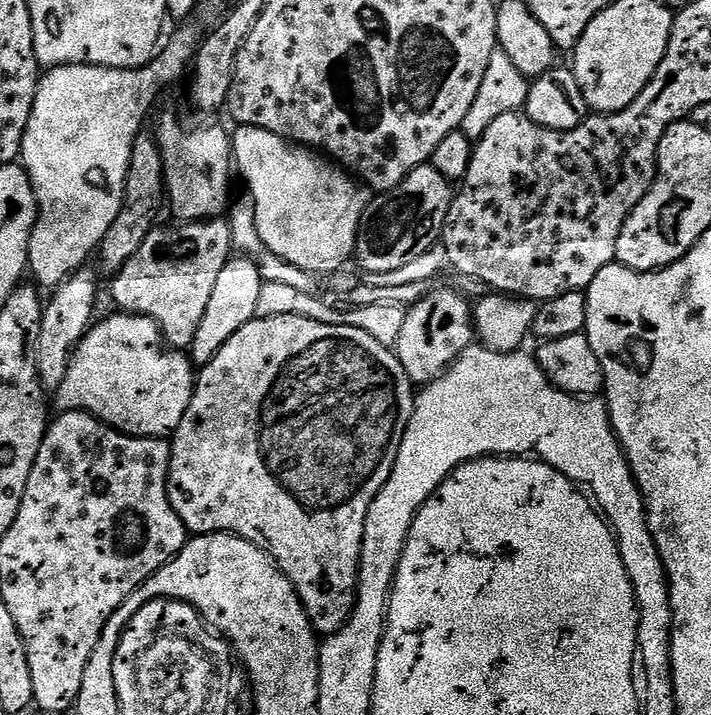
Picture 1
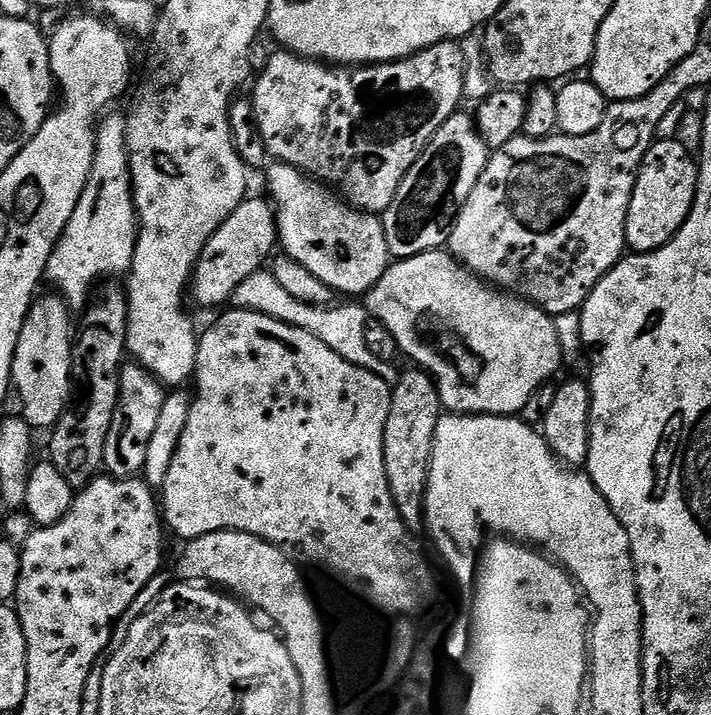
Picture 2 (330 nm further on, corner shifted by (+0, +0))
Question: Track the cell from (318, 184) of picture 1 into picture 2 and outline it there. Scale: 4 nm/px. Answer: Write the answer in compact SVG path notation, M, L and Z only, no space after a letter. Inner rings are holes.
M269 163L267 172L267 195L276 210L279 247L287 256L306 266L314 278L326 282L333 293L345 292L348 298L363 297L390 266L390 253L381 217L353 208L333 195L321 181L305 176L289 164Z

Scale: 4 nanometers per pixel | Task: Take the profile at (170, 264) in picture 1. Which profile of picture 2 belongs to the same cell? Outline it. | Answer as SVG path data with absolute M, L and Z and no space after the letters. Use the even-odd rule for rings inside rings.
M128 362L120 369L120 401L116 407L114 422L110 426L110 434L106 438L104 468L107 475L127 480L143 473L146 449L149 448L150 438L154 438L154 430L158 427L165 395L165 385L148 373L141 364Z

